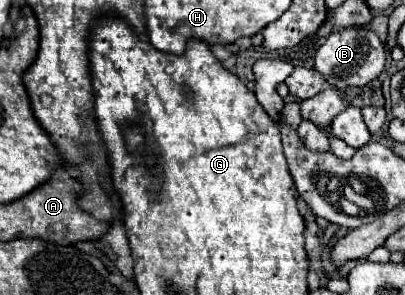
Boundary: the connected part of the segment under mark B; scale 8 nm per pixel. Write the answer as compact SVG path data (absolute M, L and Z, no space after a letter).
M367 27L363 29L341 29L331 33L325 43L315 53L315 71L323 75L325 83L329 87L345 91L347 87L365 87L373 79L379 77L379 73L385 67L385 47L381 39Z

